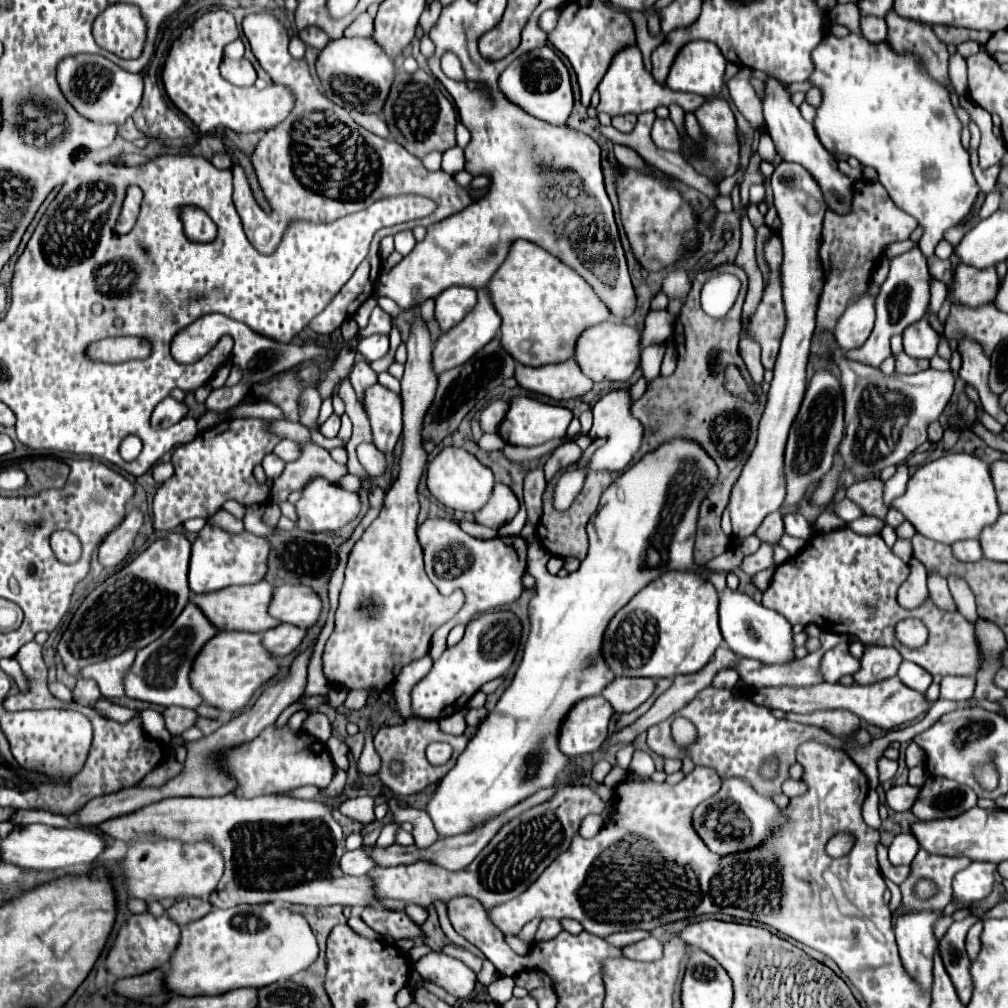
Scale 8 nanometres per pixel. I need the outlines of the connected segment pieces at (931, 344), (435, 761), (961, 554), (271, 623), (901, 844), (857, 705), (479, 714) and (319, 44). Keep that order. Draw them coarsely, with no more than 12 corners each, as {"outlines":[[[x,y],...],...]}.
{"outlines":[[[925,318],[903,332],[911,358],[937,356],[941,336]],[[434,742],[426,757],[432,765],[449,762],[452,747]],[[979,540],[955,542],[953,554],[963,562],[983,558]],[[261,580],[191,596],[219,630],[265,632],[275,586]],[[899,834],[889,846],[895,866],[911,864],[919,850],[913,834]],[[899,678],[875,684],[763,688],[753,702],[783,712],[849,710],[893,730],[927,712]],[[469,708],[465,712],[467,726],[477,726],[485,716],[487,710]],[[309,26],[299,38],[317,50],[329,44],[329,36]]]}

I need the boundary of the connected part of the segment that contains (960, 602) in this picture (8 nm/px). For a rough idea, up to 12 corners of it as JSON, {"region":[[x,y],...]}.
{"region":[[959,576],[947,578],[951,596],[967,620],[977,620],[971,588]]}

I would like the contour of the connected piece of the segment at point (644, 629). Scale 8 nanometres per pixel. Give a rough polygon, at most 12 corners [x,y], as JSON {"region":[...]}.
{"region":[[667,572],[615,614],[617,676],[675,678],[713,660],[719,596]]}

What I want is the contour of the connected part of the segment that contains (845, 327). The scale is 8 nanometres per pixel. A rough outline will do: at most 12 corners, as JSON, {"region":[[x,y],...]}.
{"region":[[863,296],[837,320],[843,350],[861,346],[875,322],[873,298]]}

